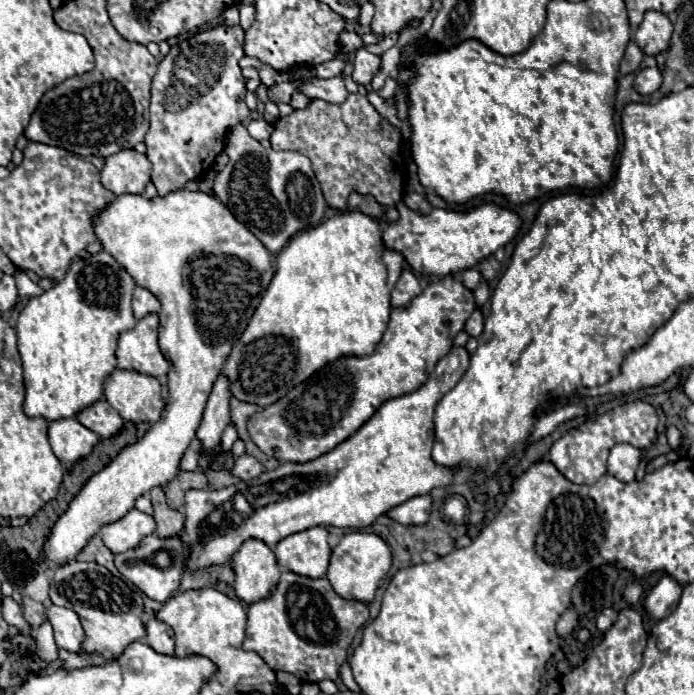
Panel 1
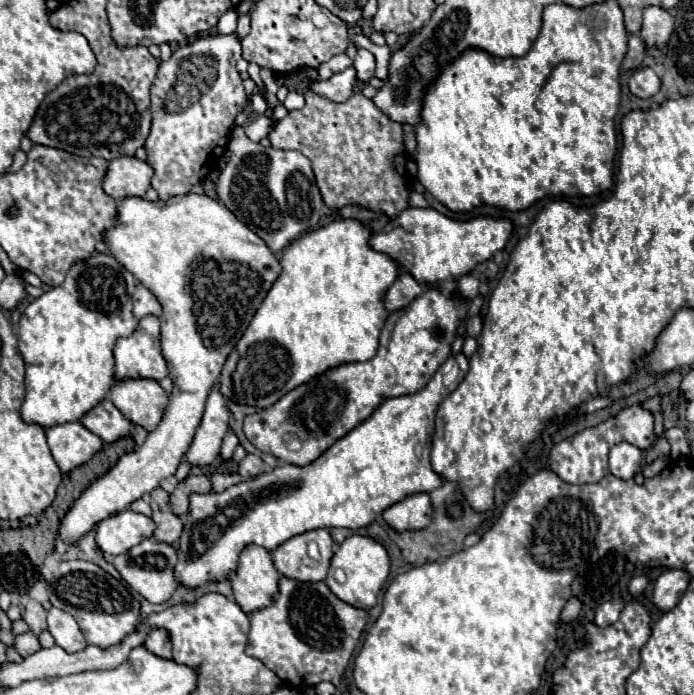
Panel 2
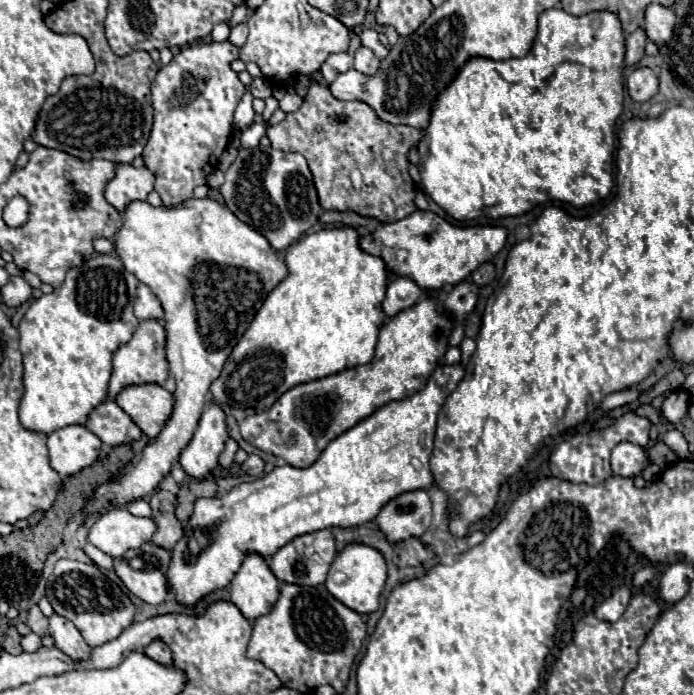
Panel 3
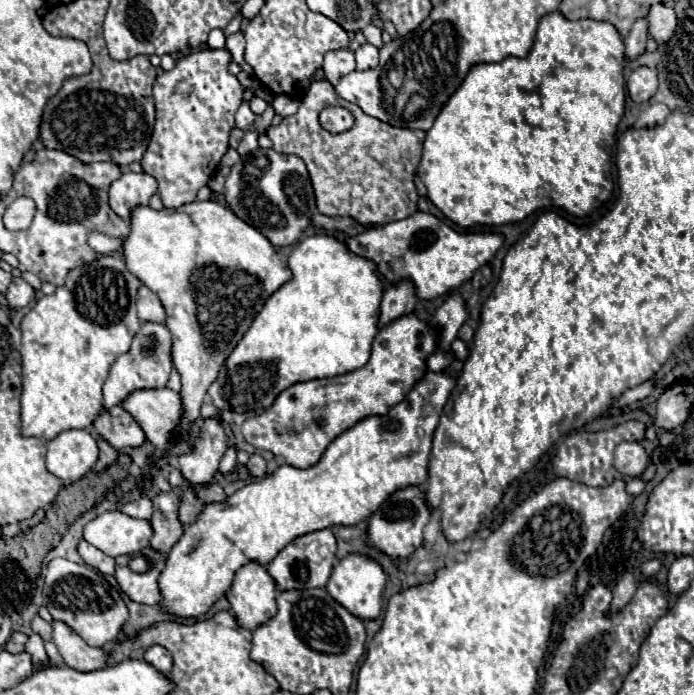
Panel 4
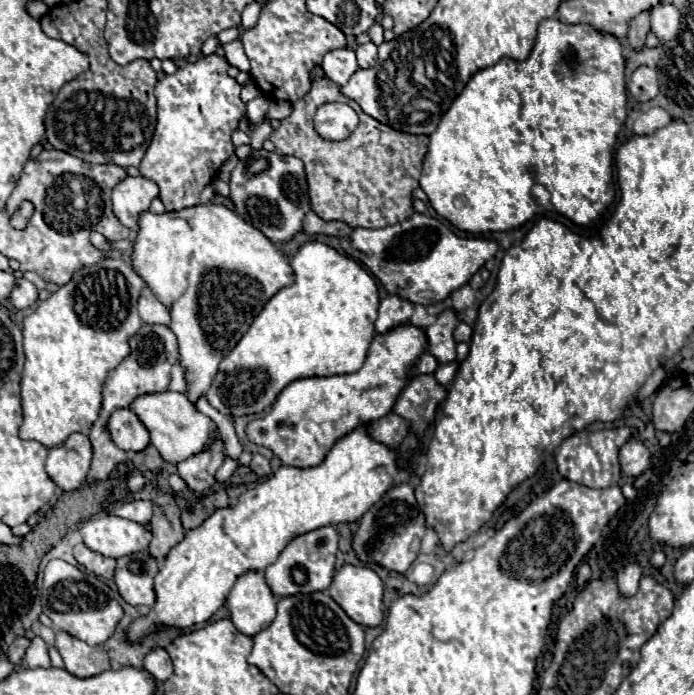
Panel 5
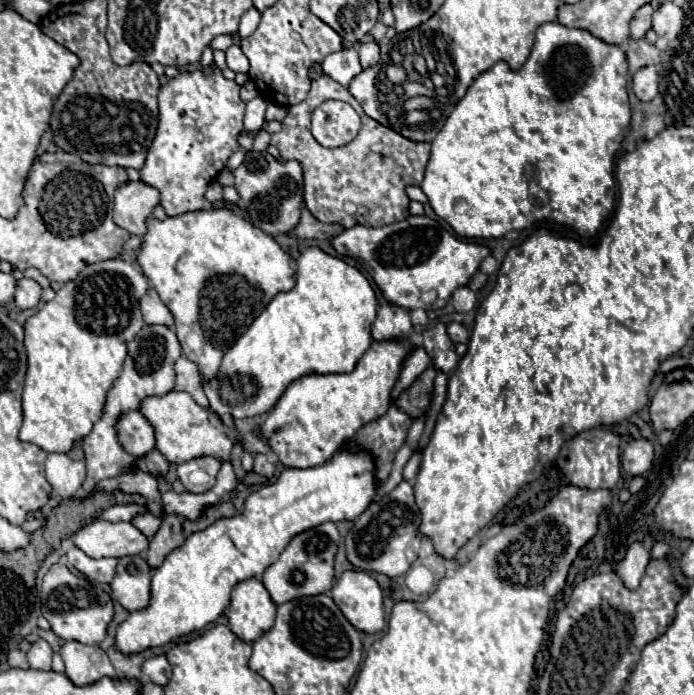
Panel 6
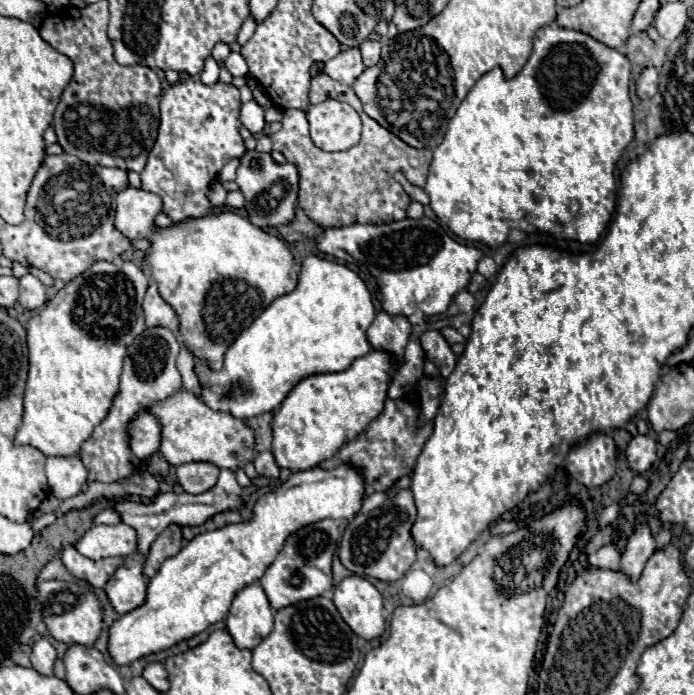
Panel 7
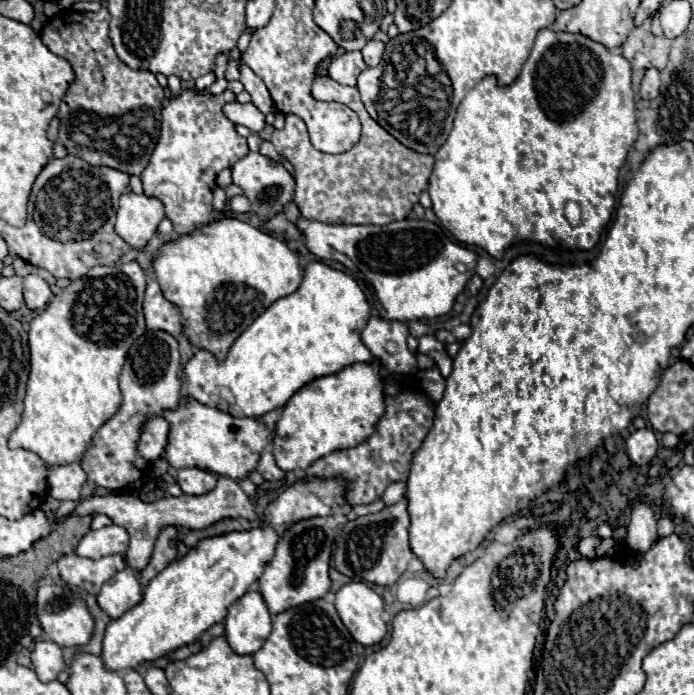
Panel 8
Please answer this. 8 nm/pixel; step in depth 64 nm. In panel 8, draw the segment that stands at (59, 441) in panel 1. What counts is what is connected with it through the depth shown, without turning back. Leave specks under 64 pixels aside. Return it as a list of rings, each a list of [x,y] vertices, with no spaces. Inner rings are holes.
[[[66,464],[50,468],[48,492],[56,500],[80,500],[80,490],[86,482],[86,474],[80,464]]]

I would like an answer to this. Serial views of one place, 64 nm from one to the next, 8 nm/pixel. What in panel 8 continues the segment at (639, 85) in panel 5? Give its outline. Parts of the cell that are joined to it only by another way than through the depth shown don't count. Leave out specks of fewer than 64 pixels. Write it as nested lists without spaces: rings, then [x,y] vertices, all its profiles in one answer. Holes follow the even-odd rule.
[[[648,68],[640,86],[640,96],[644,100],[654,100],[660,94],[660,72],[656,68]]]

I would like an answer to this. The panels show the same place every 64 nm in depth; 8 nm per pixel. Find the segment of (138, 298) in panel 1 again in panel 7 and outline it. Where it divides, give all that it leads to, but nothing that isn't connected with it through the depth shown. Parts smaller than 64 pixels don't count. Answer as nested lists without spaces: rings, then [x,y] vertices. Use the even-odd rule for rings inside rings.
[[[150,282],[146,296],[144,296],[144,316],[146,316],[146,326],[154,328],[154,326],[164,326],[168,330],[172,330],[174,334],[178,332],[178,316],[172,310],[172,306],[168,302],[162,300],[162,296],[158,294],[158,284]]]

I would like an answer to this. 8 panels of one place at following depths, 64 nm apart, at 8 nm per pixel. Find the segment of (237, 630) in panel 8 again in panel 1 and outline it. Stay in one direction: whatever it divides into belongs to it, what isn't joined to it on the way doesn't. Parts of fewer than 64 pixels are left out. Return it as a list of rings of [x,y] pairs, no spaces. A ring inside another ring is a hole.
[[[254,538],[246,540],[234,554],[232,570],[236,574],[236,598],[244,604],[254,604],[256,600],[264,600],[264,596],[270,596],[282,572],[272,548]]]

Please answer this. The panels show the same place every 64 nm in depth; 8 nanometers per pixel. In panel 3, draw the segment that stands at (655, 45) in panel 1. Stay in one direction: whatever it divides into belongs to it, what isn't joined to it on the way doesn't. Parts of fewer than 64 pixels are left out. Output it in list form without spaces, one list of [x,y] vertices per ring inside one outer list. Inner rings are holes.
[[[650,4],[646,8],[646,22],[644,22],[648,40],[652,40],[656,46],[666,44],[674,34],[674,20],[676,14],[672,8],[666,8],[662,4]]]

